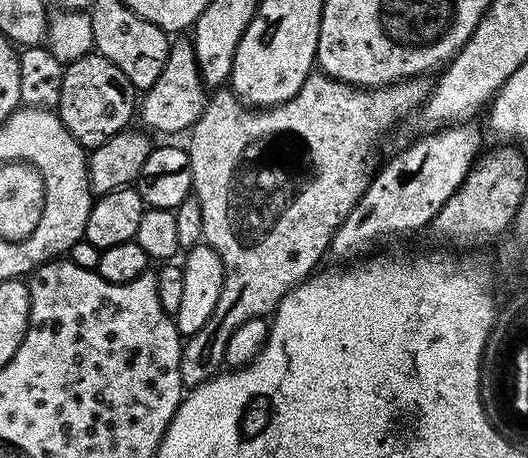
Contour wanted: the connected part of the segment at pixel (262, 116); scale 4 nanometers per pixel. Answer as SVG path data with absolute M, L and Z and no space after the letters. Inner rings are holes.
M310 73L307 81L295 93L295 97L288 99L286 103L279 103L275 107L264 109L246 109L241 100L229 89L217 89L208 96L203 113L193 123L188 132L187 150L190 157L191 177L193 178L192 194L199 201L199 209L203 209L203 239L210 247L213 247L223 261L225 280L223 281L223 293L219 293L219 305L207 317L203 329L199 329L193 335L184 340L181 349L181 382L186 388L198 387L213 378L226 366L224 354L227 350L227 343L231 335L245 321L251 318L268 316L276 311L279 301L292 287L297 287L305 282L318 270L317 262L324 257L325 251L330 250L333 235L343 225L343 221L355 209L357 202L363 197L363 193L369 187L371 170L369 171L369 154L373 151L373 142L380 135L385 135L400 119L405 119L413 110L420 108L427 98L426 80L421 77L401 79L398 83L389 83L386 87L354 87L352 83L341 83L324 73Z

